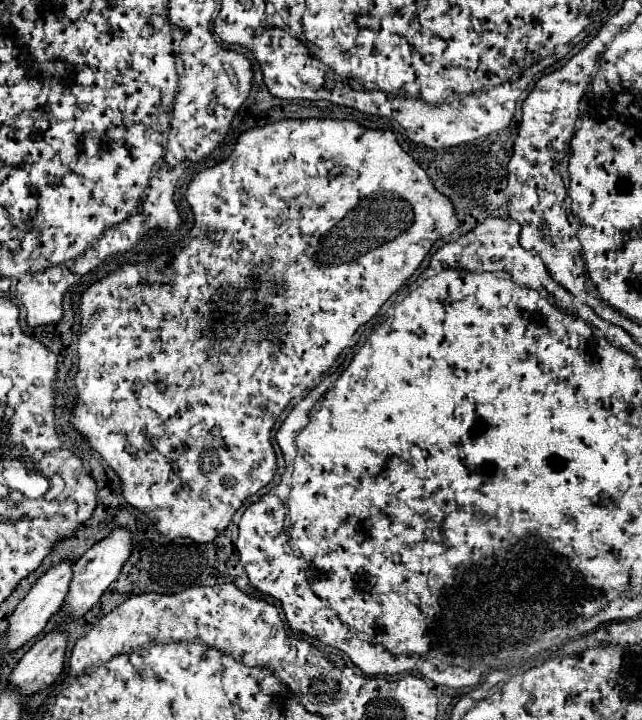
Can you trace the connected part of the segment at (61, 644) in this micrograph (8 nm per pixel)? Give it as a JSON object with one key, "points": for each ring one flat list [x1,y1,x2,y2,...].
{"points":[[54,630,36,640,34,646,16,664,10,676,10,684,22,688,28,696,48,688,64,670,66,644,66,630]]}

